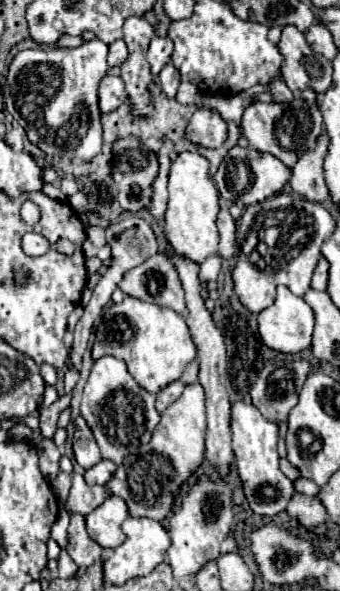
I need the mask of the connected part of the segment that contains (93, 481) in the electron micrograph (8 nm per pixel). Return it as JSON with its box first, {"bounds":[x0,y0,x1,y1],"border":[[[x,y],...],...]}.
{"bounds":[84,461,116,485],"border":[[[100,461],[98,465],[90,467],[84,473],[84,479],[88,485],[106,485],[112,479],[114,471],[116,471],[116,465],[112,461]]]}

